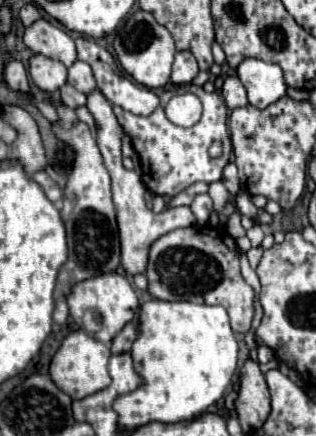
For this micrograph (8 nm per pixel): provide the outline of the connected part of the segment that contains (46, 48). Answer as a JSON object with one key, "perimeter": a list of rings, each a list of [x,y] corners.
{"perimeter":[[[37,20],[25,30],[23,42],[27,48],[31,48],[35,54],[53,58],[63,62],[67,68],[77,62],[77,50],[75,40],[61,28],[55,28],[47,20]]]}

